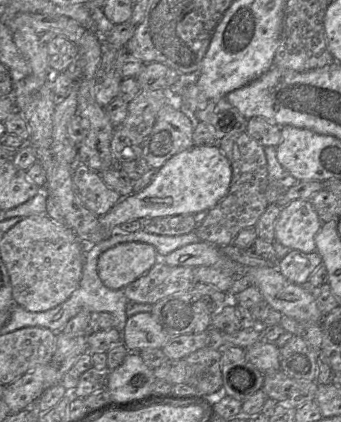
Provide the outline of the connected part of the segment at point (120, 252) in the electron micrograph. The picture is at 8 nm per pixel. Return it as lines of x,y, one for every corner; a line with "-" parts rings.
141,242
118,244
98,258
97,272
110,289
124,289
149,271
159,260
154,246

